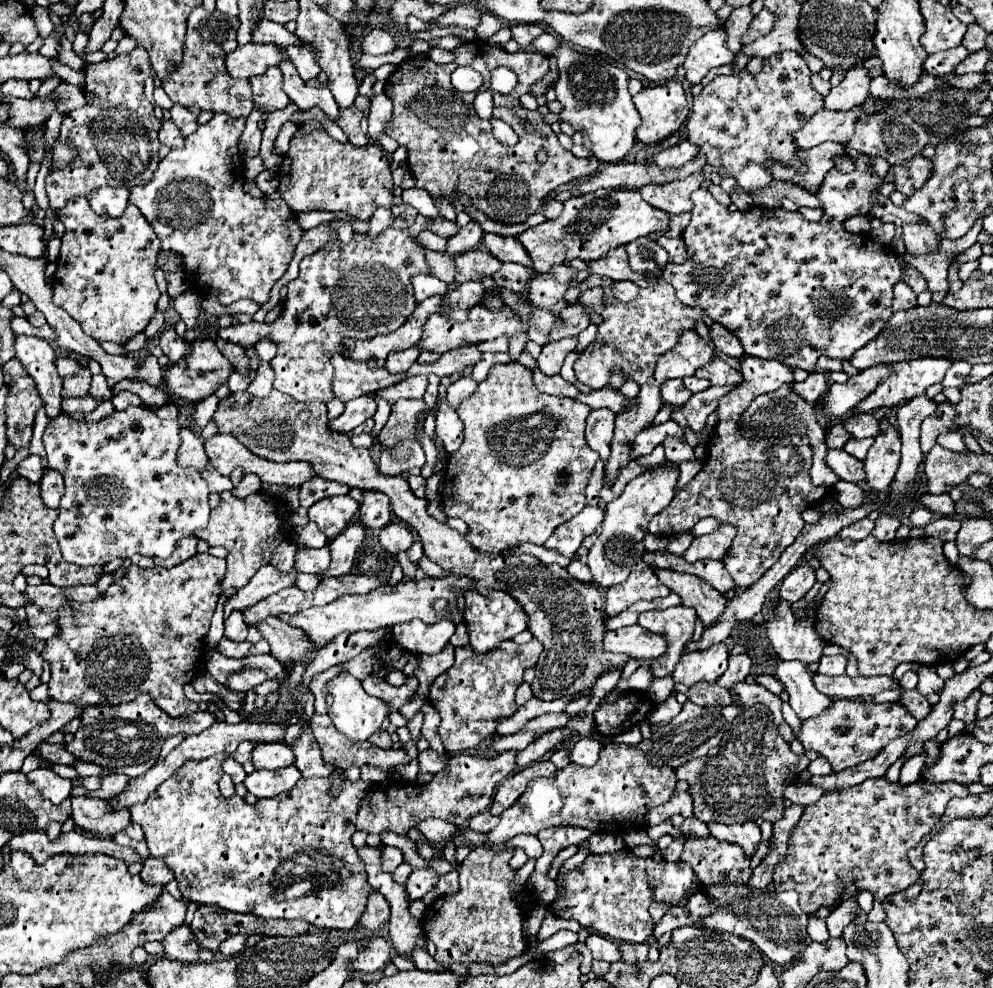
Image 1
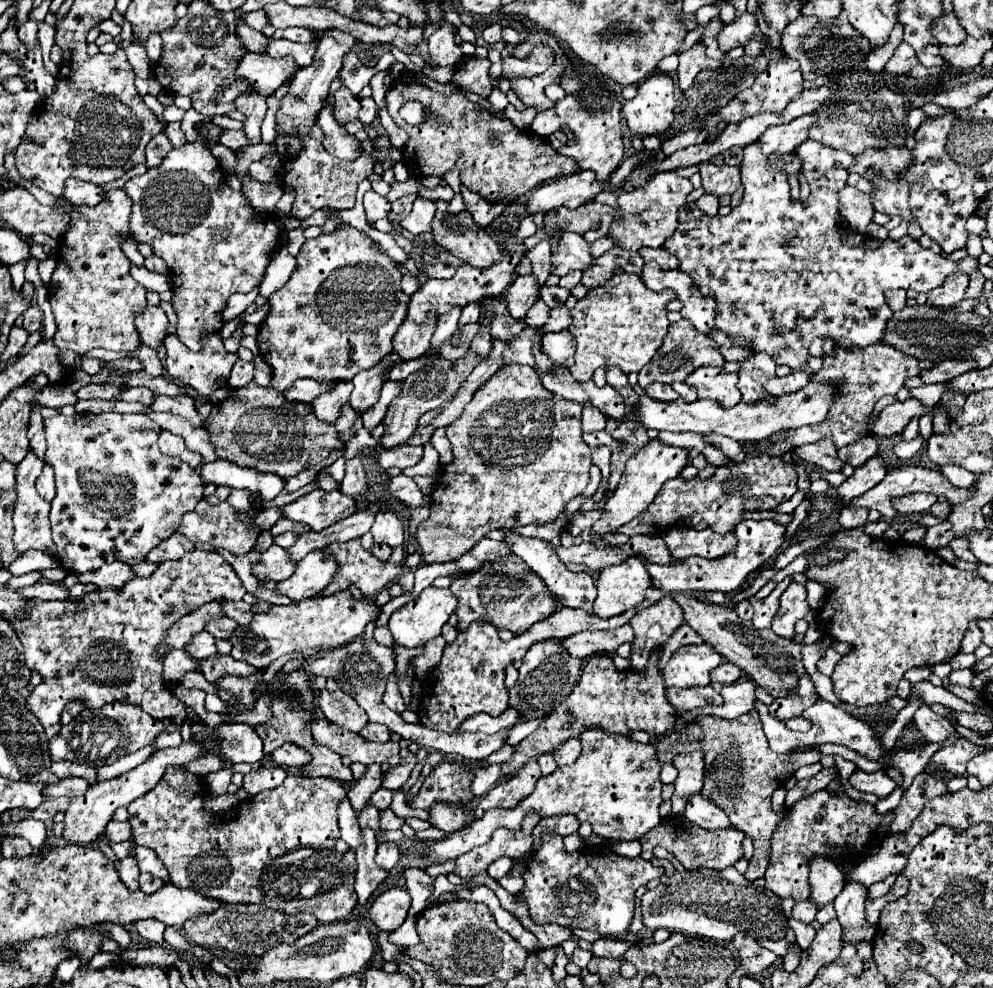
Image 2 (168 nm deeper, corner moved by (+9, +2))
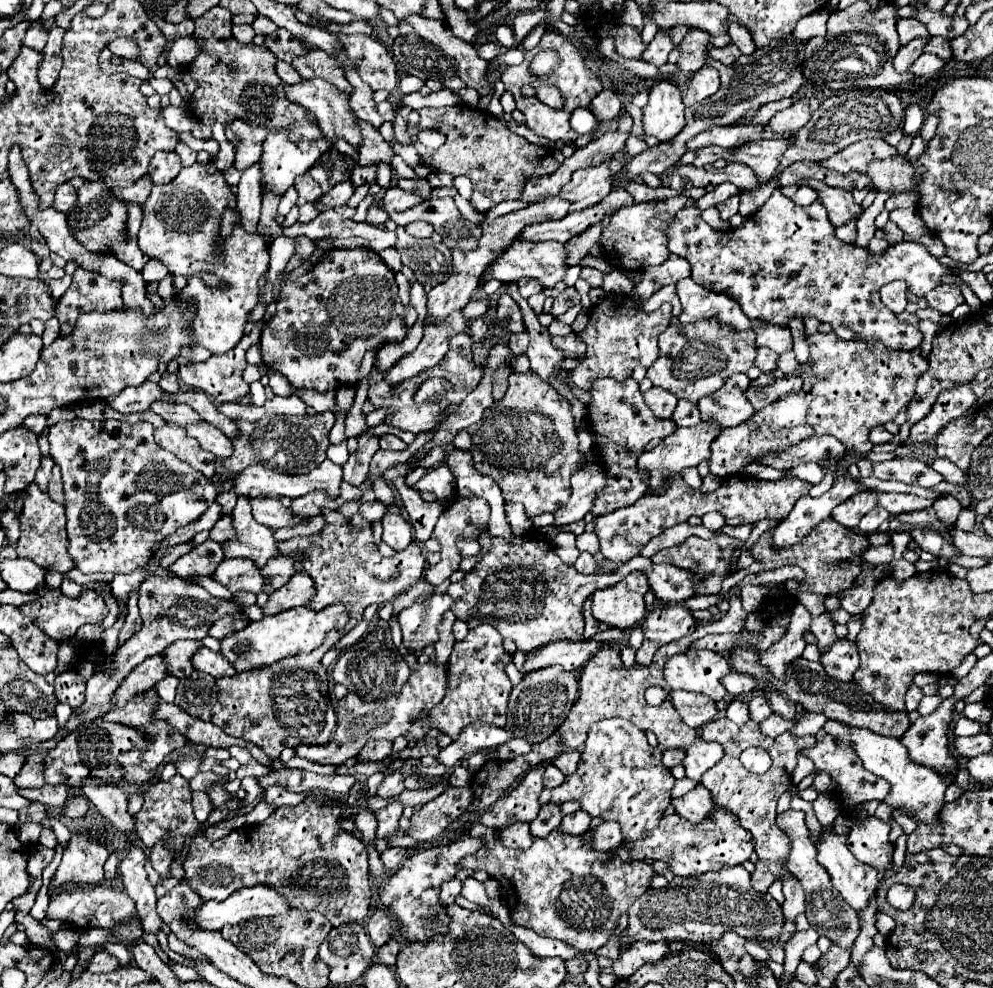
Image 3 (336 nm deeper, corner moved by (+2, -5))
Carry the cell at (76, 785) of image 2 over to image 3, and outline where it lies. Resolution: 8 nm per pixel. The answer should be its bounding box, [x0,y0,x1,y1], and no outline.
[18,784,70,808]

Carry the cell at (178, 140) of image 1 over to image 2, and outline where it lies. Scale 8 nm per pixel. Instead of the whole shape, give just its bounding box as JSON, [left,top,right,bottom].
[147,133,173,167]

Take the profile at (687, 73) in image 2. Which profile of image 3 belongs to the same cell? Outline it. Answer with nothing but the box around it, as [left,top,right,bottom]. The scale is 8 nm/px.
[684,66,720,107]

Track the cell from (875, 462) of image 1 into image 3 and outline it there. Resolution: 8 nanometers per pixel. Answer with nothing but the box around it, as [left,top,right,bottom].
[832,492,878,528]

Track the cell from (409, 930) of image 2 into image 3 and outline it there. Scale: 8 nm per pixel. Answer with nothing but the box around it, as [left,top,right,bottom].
[378,940,402,966]

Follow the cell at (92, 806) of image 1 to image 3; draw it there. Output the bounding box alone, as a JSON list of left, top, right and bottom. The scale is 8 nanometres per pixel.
[20,802,48,822]

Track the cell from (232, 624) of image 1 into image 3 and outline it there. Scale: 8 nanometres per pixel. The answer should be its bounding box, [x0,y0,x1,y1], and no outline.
[208,614,248,640]

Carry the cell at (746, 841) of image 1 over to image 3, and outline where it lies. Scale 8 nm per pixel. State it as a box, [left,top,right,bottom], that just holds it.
[670,784,714,822]

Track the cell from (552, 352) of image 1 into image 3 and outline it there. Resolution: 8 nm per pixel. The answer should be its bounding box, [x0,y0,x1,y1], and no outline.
[552,334,586,356]

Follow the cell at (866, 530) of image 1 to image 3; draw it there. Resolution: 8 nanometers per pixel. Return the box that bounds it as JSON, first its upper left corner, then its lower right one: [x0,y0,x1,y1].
[858,506,890,534]

